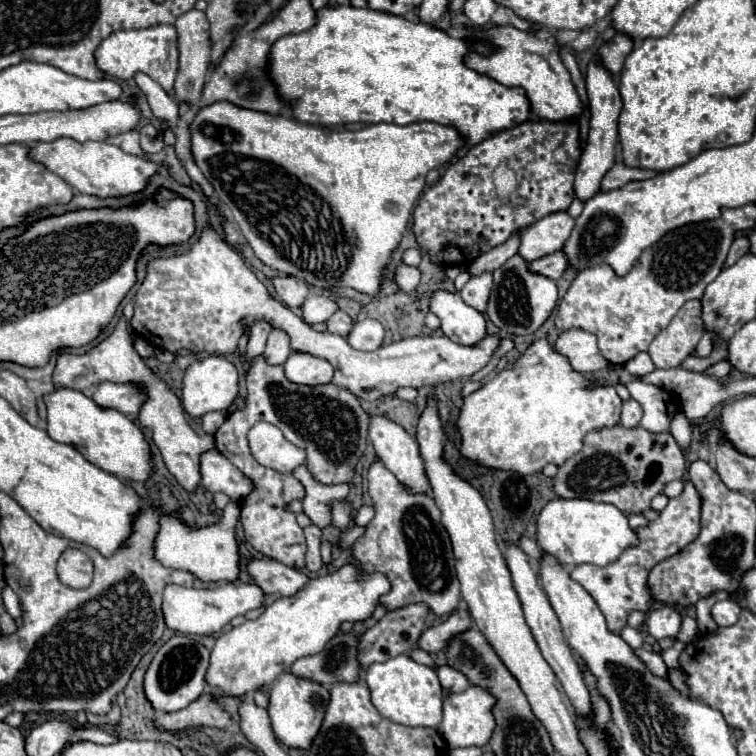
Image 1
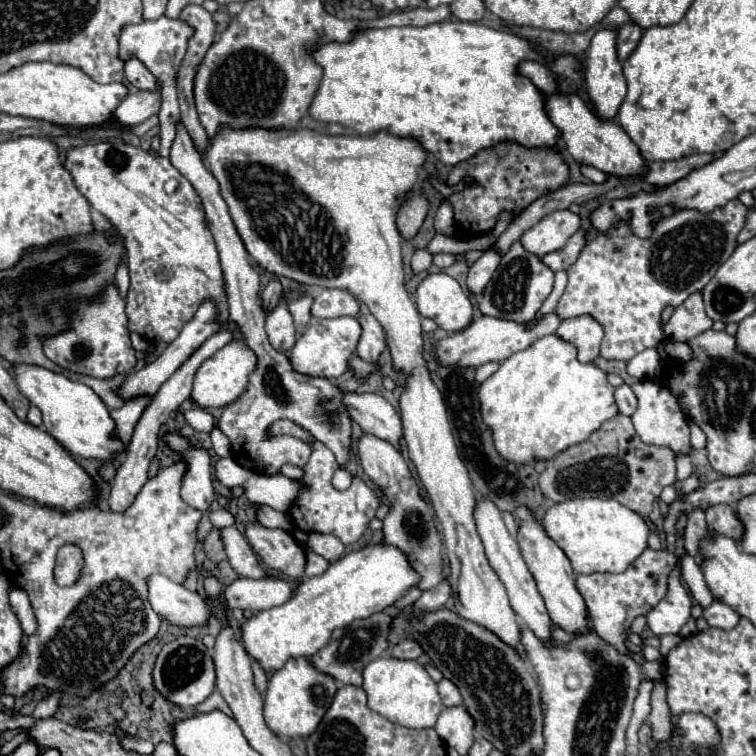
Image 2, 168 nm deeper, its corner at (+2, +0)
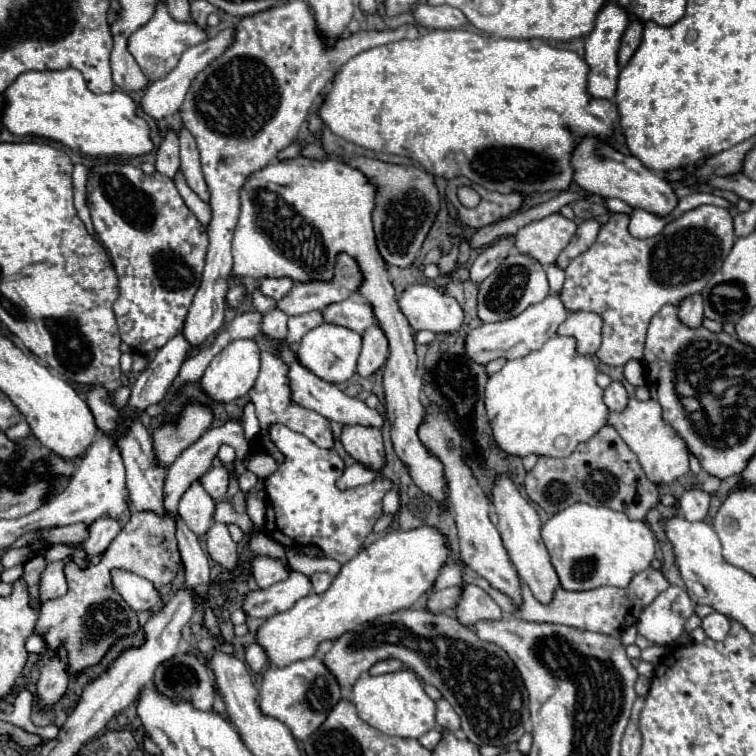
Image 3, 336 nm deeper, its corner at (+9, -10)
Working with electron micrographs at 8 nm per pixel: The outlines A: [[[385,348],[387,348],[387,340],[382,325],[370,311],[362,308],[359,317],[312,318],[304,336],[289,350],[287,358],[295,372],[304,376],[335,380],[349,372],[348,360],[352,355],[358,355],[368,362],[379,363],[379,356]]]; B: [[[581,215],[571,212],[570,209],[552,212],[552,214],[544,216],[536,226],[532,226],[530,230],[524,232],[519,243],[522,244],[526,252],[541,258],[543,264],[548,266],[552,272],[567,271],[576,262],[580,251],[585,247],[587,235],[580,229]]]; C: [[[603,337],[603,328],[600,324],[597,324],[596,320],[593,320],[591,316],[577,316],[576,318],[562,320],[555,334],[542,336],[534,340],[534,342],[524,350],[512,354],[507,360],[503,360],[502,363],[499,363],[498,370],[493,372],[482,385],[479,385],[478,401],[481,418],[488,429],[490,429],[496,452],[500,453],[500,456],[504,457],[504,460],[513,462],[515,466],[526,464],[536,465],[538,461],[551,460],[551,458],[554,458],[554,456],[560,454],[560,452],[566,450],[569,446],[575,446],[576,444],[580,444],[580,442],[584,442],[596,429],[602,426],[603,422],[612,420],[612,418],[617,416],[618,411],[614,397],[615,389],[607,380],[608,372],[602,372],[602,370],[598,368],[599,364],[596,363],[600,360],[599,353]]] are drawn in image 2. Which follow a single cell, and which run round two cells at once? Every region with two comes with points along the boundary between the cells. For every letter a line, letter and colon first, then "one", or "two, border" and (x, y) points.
A: two, border (357, 317), (361, 332), (355, 345), (355, 354)
B: two, border (579, 230), (564, 245), (546, 253), (542, 258)
C: two, border (555, 332), (575, 348), (576, 357), (581, 362), (595, 363)

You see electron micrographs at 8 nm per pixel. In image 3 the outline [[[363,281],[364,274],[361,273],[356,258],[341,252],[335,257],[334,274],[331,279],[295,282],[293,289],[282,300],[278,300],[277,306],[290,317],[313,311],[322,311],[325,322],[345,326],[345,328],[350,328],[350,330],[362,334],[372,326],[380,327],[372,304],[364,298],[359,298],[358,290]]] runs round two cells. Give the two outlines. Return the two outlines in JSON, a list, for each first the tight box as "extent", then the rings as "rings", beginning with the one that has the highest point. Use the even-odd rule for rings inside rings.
[{"extent":[277,252,364,317],"rings":[[[341,252],[335,257],[334,274],[331,279],[295,282],[293,289],[282,300],[278,300],[277,306],[290,317],[313,311],[323,311],[327,306],[336,302],[342,302],[347,300],[347,298],[359,296],[358,290],[363,281],[364,274],[361,273],[356,258],[345,252]]]},{"extent":[322,296,380,334],"rings":[[[359,296],[329,305],[322,313],[325,322],[345,326],[358,334],[365,333],[365,330],[372,326],[380,327],[372,304]]]}]

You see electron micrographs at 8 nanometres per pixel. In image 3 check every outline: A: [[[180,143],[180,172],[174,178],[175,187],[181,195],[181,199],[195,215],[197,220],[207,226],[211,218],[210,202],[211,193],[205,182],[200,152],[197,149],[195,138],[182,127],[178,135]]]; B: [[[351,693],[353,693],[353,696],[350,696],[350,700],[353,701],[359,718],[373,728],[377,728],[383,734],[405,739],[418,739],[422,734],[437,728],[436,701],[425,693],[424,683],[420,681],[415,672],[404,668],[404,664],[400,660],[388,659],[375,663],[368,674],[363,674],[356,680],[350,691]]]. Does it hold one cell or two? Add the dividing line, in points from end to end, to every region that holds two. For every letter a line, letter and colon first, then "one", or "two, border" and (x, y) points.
A: two, border (180, 171), (188, 186), (207, 203)
B: two, border (403, 668), (378, 675), (368, 673)

